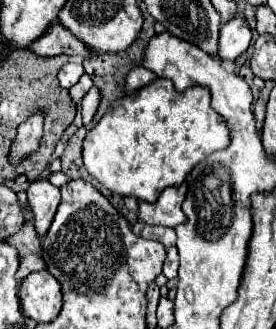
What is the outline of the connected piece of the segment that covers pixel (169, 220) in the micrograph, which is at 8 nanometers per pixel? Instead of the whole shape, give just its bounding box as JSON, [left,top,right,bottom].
[138,185,186,227]

